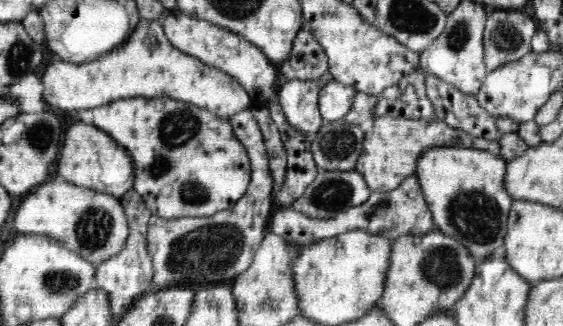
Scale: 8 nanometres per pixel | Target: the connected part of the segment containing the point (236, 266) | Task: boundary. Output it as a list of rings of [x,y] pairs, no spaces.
[[[249,108],[232,115],[230,124],[234,136],[246,147],[250,159],[250,182],[245,197],[231,209],[220,211],[209,217],[180,217],[165,219],[151,215],[148,219],[146,252],[153,262],[153,280],[148,293],[161,292],[167,287],[205,286],[223,279],[235,278],[251,265],[260,243],[267,233],[266,224],[271,218],[271,189],[274,187],[266,152],[264,135]]]

